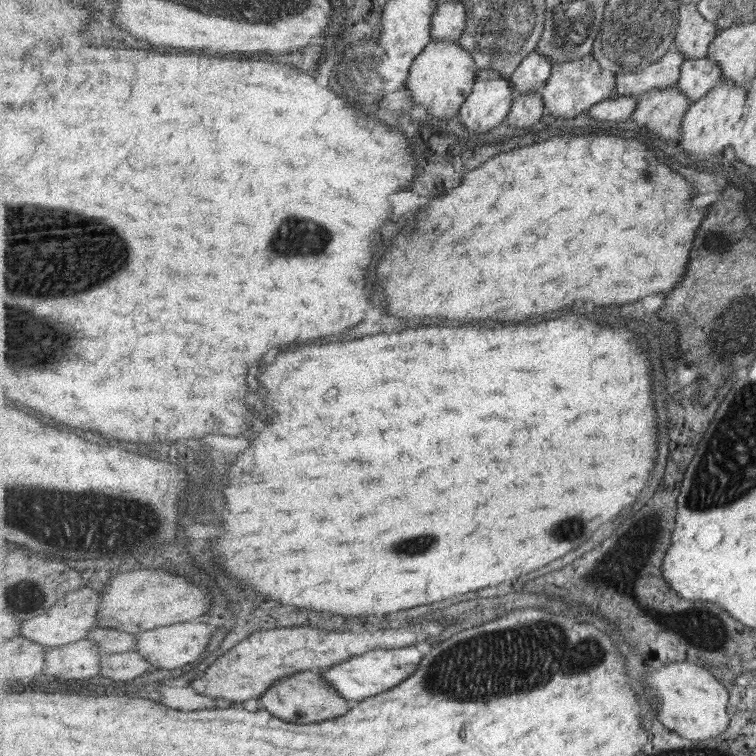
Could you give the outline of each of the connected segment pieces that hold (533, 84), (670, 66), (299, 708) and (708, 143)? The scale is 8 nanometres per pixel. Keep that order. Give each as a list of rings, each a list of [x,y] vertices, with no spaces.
[[[536,50],[526,56],[518,66],[517,71],[509,78],[515,84],[516,93],[527,94],[527,92],[539,91],[546,85],[553,72],[553,62]]]
[[[672,48],[661,60],[647,62],[626,73],[617,73],[618,96],[635,96],[651,90],[664,90],[676,86],[681,79],[681,65],[685,62],[683,52]]]
[[[305,670],[281,678],[269,690],[264,691],[258,703],[258,710],[268,710],[286,722],[311,724],[344,717],[356,703],[341,696],[337,688],[329,685],[321,671]]]
[[[723,80],[687,109],[683,117],[683,131],[677,141],[693,160],[709,160],[715,156],[715,152],[721,154],[729,146],[729,132],[733,130],[735,122],[743,118],[747,108],[747,91],[749,88],[737,86],[731,80]]]

